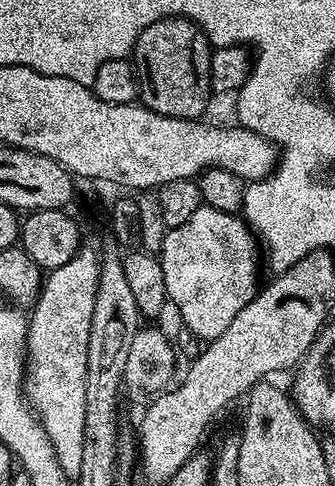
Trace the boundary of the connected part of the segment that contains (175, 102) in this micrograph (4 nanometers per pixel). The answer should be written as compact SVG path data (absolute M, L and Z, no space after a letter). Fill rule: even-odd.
M173 17L154 21L136 38L136 44L132 47L130 62L136 71L136 86L141 104L151 109L160 116L170 116L171 119L203 118L212 90L210 81L210 61L212 60L213 46L204 36L204 30L197 23L191 23L189 19Z

